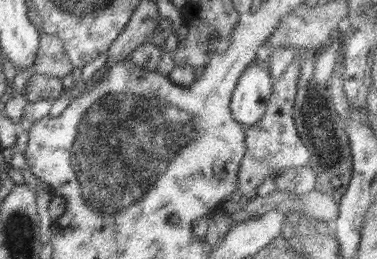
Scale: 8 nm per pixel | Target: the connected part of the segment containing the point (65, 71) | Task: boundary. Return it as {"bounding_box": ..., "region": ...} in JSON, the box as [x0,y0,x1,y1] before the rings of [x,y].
{"bounding_box":[34,33,74,82],"region":[[[40,33],[39,50],[34,58],[36,74],[51,76],[60,82],[74,70],[72,63],[66,56],[64,43],[60,37]]]}

